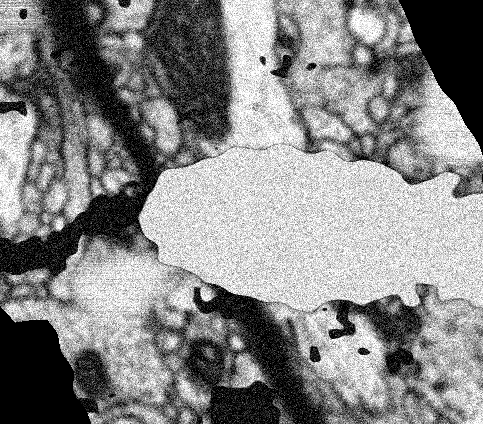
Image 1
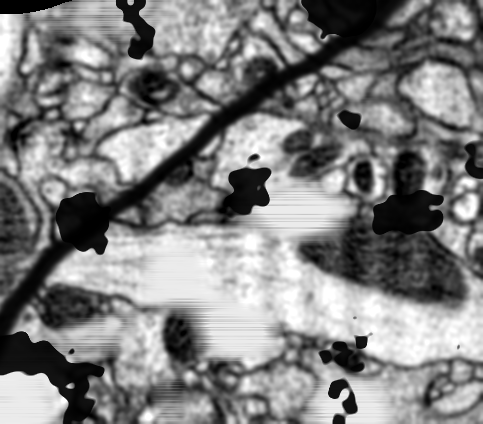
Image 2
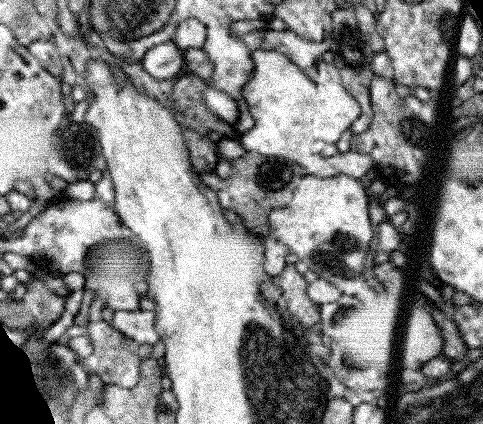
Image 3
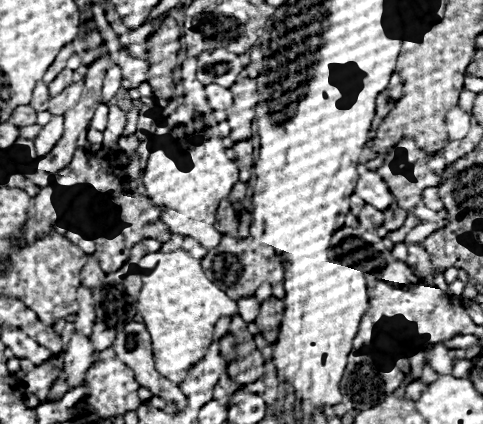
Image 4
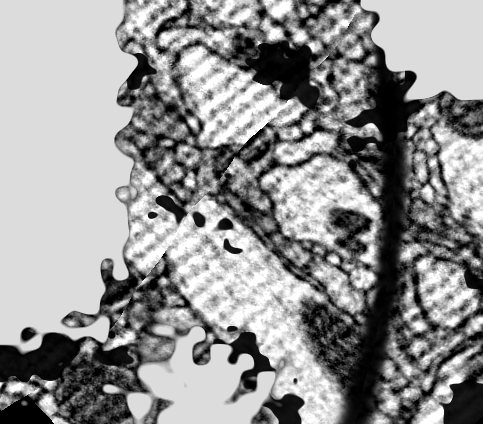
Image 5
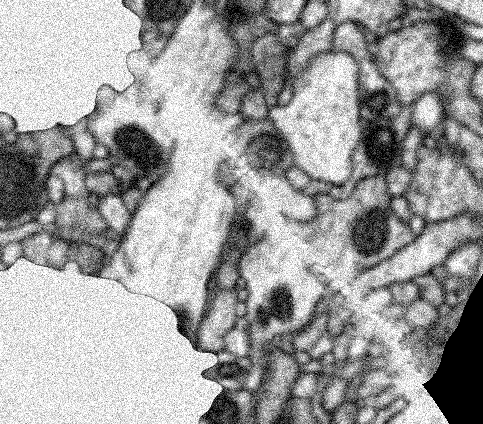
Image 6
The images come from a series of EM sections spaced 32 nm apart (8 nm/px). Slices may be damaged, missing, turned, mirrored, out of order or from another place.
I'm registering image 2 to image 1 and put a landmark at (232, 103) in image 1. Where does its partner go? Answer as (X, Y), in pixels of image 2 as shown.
(321, 273)

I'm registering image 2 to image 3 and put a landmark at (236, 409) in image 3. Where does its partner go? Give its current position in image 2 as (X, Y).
(377, 298)

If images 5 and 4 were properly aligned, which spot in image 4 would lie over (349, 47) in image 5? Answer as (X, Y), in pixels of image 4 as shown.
(93, 272)

